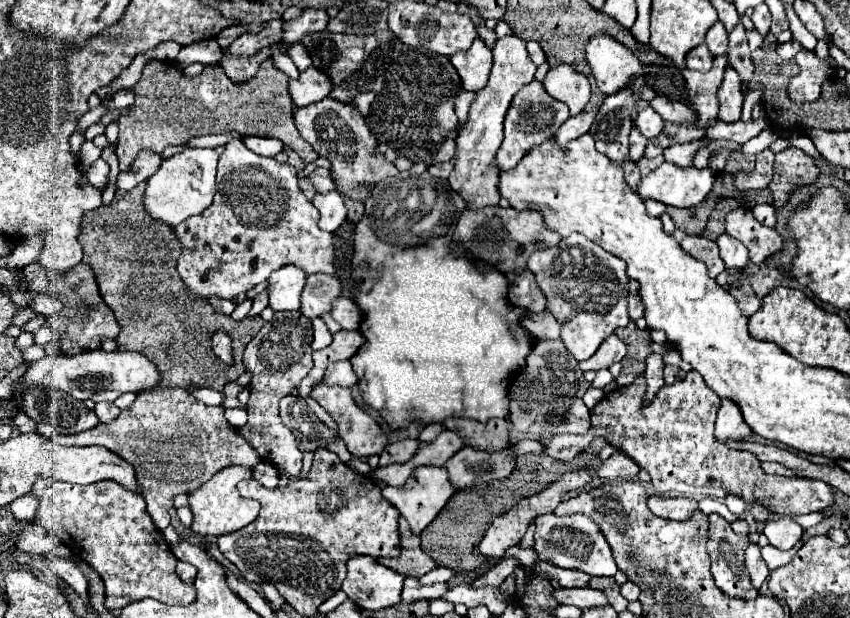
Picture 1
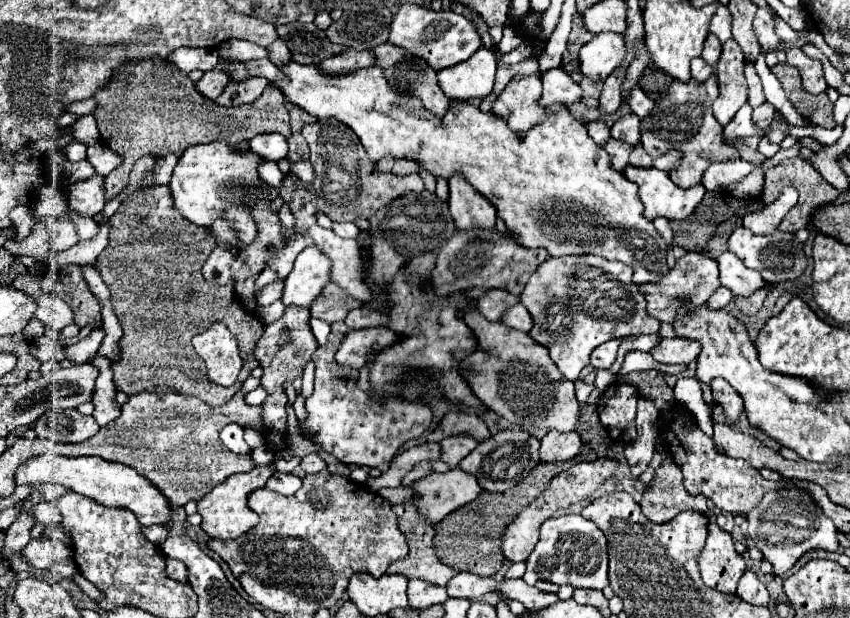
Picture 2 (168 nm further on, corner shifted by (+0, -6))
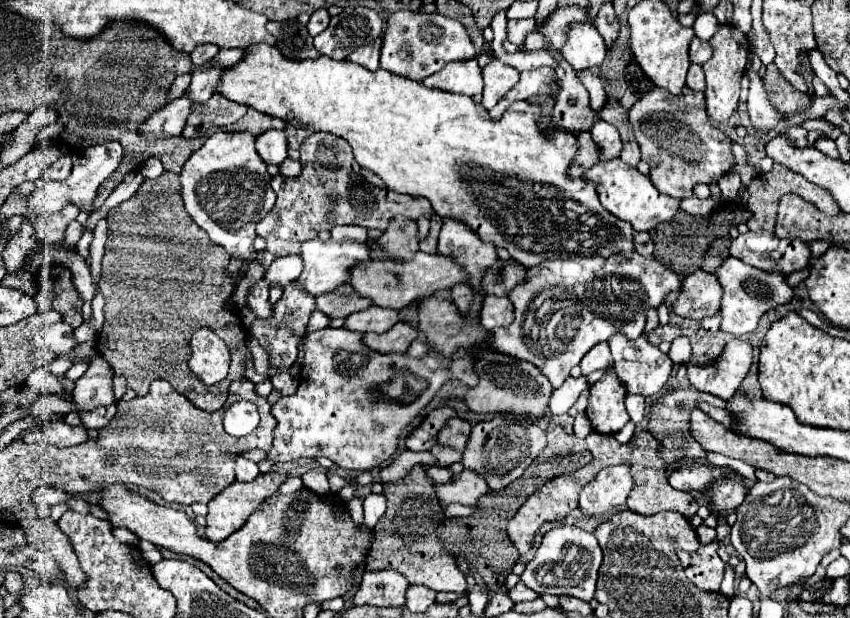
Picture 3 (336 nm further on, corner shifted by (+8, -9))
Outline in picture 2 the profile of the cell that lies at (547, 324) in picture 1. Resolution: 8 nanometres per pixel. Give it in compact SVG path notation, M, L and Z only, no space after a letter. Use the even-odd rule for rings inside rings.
M518 302L510 310L506 310L506 314L500 318L500 322L504 322L510 328L522 330L522 332L528 332L532 328L532 318L522 302Z

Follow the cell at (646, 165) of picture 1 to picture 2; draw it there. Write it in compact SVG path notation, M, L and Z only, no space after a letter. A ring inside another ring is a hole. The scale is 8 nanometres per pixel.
M638 142L638 146L634 146L634 150L632 150L632 154L630 154L630 164L632 164L632 166L640 166L640 168L652 166L652 158L646 154L646 150L642 148L640 142Z

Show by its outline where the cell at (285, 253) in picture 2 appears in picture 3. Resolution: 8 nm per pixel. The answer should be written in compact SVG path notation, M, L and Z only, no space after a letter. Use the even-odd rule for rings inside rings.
M312 133L300 147L300 163L302 173L298 177L272 177L276 203L256 227L258 235L266 239L266 251L276 257L298 255L304 241L314 239L320 231L330 231L336 225L360 225L384 231L392 217L404 215L418 219L424 213L432 213L432 205L424 197L370 187L368 183L362 183L362 187L352 187L358 181L358 177L352 173L352 149L338 135Z

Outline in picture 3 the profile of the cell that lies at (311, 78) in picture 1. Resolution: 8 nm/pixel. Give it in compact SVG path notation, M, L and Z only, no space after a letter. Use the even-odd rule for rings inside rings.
M378 39L374 47L356 49L356 51L350 53L346 59L348 59L348 61L354 61L354 63L370 69L370 71L376 71L376 69L378 69L378 59L380 59L380 43L382 43L382 39Z

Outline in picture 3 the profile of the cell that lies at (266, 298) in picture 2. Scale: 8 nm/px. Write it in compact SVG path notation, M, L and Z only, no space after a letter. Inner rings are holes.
M290 255L290 257L276 257L266 275L264 275L264 281L268 287L274 287L274 285L280 285L280 287L286 287L290 281L294 281L298 275L302 273L302 259L298 255Z

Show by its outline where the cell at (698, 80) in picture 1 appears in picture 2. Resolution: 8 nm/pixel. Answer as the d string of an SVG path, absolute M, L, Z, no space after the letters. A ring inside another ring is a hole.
M712 76L708 82L696 82L696 80L678 82L676 80L670 86L668 94L654 104L652 112L646 118L642 118L642 144L644 144L646 152L652 158L658 158L658 156L666 154L668 150L682 152L684 168L698 168L700 182L702 182L702 174L706 172L706 168L712 162L740 158L736 144L732 144L724 138L722 126L718 124L718 120L712 114L714 98L718 98L716 76Z

